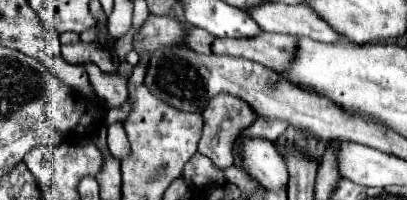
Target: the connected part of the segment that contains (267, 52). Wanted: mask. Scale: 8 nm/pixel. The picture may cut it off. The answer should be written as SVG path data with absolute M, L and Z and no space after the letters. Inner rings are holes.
M260 32L256 38L214 38L212 52L242 56L274 70L284 70L294 54L296 38L288 34Z

